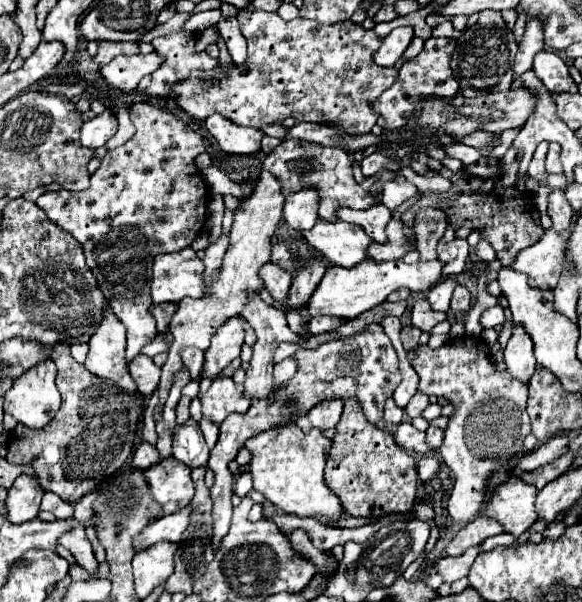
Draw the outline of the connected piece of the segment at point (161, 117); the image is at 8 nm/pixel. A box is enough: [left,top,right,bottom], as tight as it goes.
[35,102,209,362]

